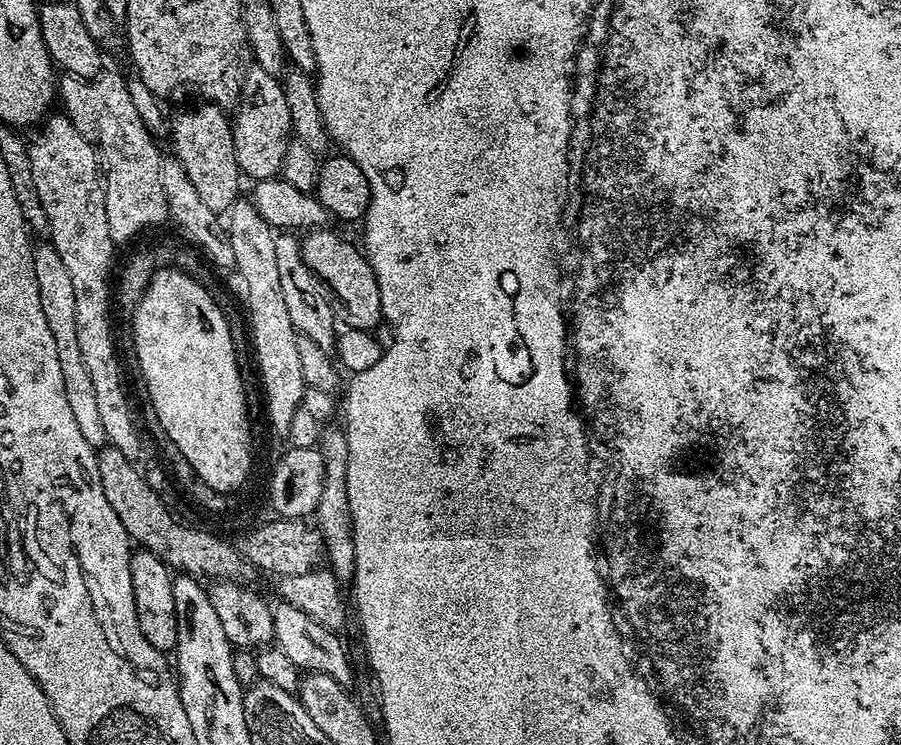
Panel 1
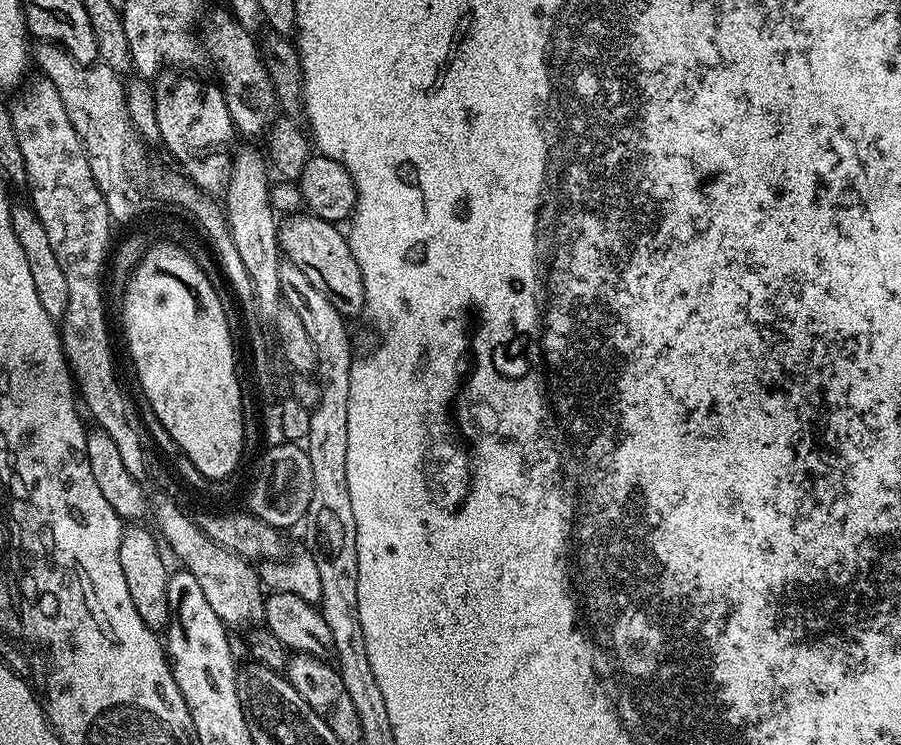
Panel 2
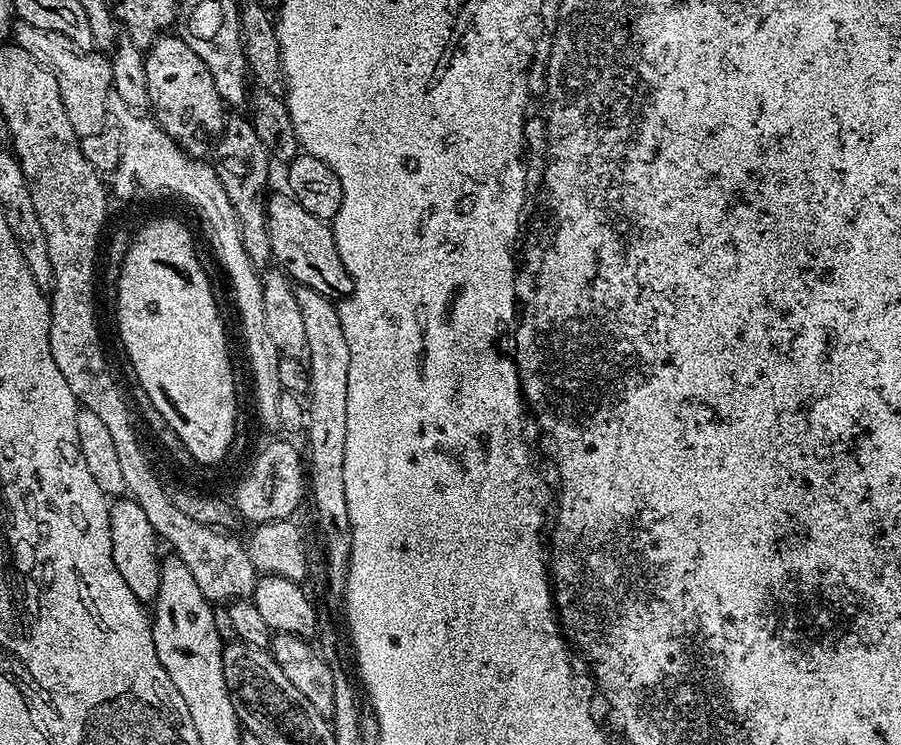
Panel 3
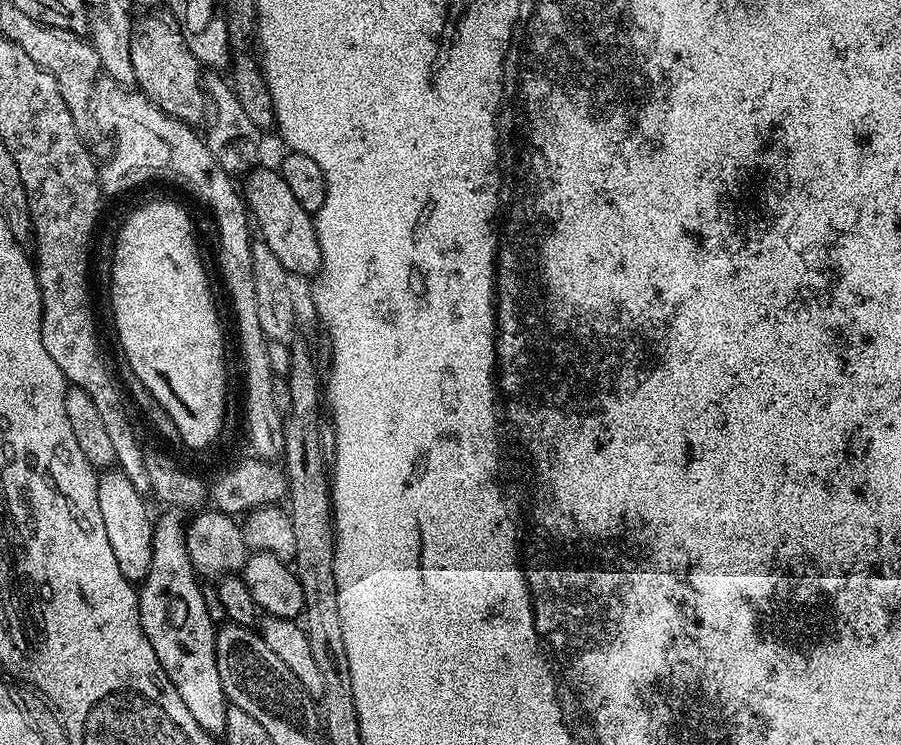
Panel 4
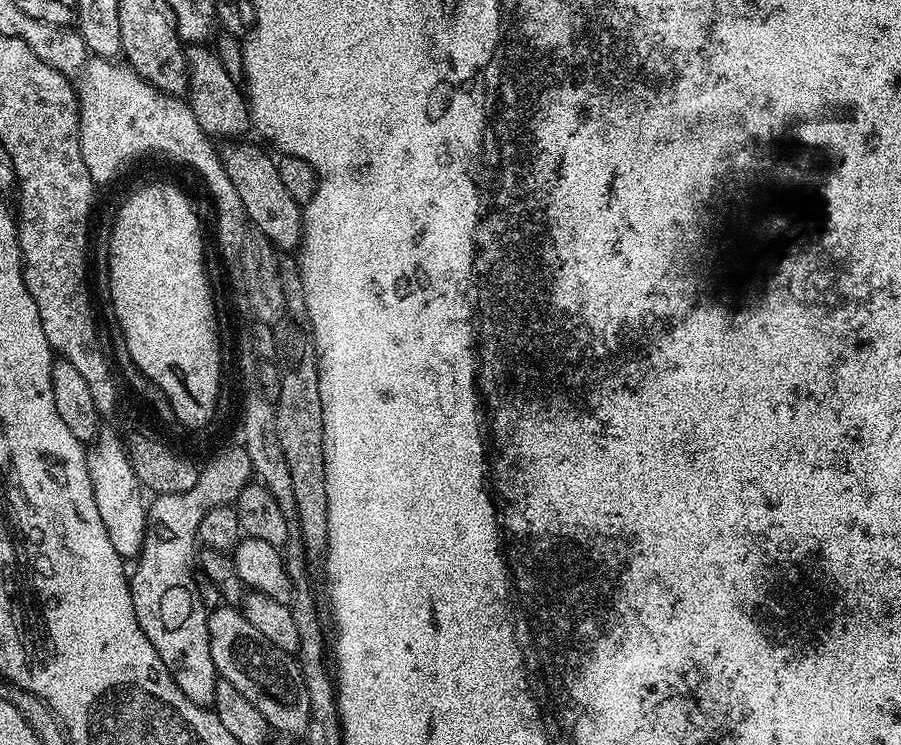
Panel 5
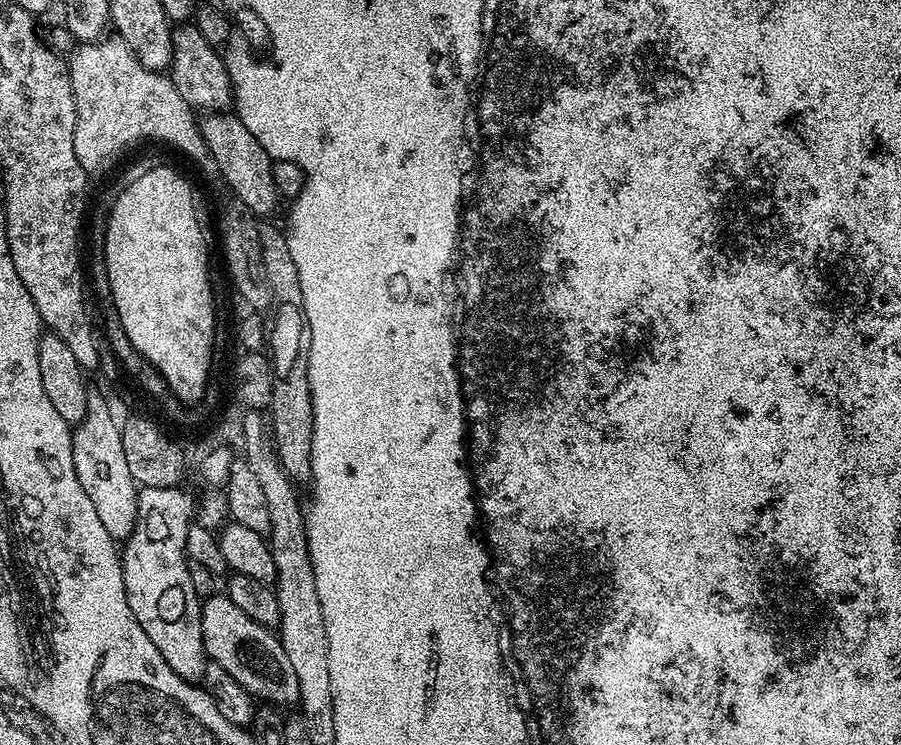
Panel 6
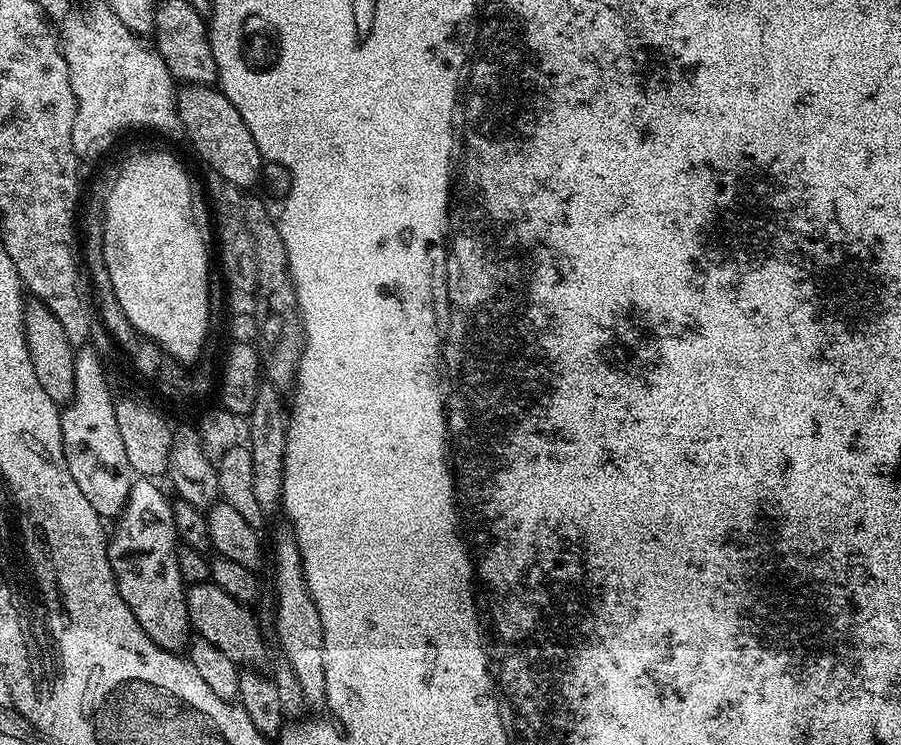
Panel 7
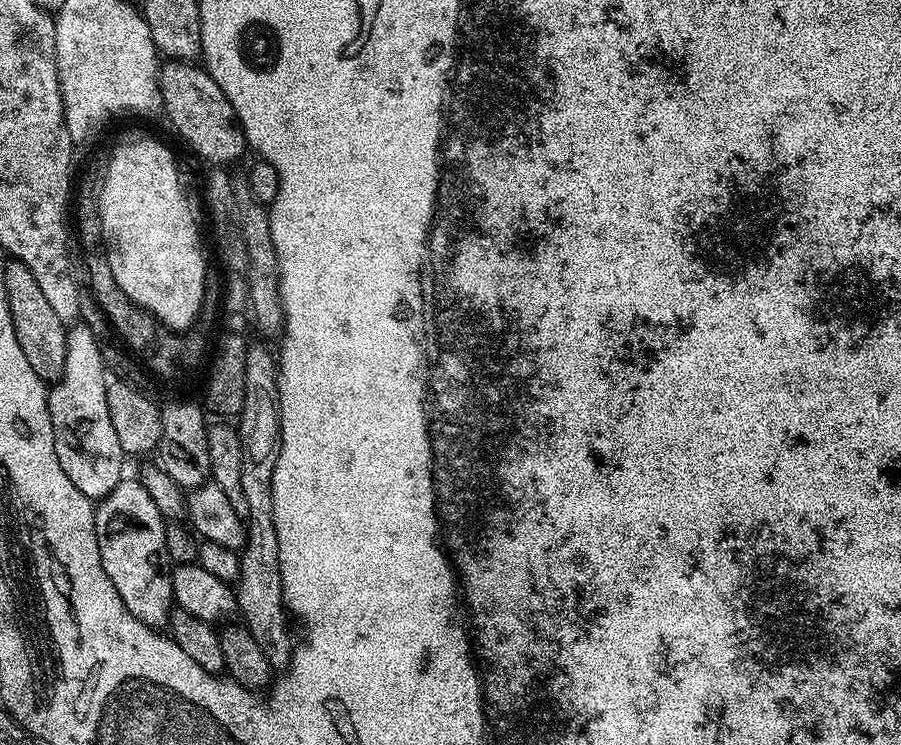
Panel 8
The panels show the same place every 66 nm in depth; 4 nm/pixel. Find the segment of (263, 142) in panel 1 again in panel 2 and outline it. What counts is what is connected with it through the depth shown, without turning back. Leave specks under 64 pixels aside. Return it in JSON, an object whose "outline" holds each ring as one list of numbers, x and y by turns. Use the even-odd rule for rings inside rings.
{"outline":[[223,10,223,11,224,12,218,12,216,14,212,14,209,16,208,21,206,21,207,18,203,21,202,28,205,28,205,30,204,30,204,36,203,36,203,30,202,30,202,48,203,48,203,51,206,53,207,59,209,56,209,58,212,59,214,63,216,63,217,70,221,72,221,76,220,76,221,81,219,80,219,83,222,85,222,91,223,91,224,97,226,98,226,106,230,110,230,118,232,119,233,129,235,129,235,131,239,133,239,135,241,132,241,134,244,136,260,136,264,132,264,127,266,127,267,124,270,123,272,120,272,111,275,113,278,108,278,105,276,103,276,95,274,94,274,84,270,82,268,68,267,68,265,59,262,57,262,52,261,52,261,58,260,58,260,52,258,49,256,49,257,37,253,35,253,33,247,32,247,30,244,29,243,26,241,26,239,22,237,22,235,16,232,15,231,11,228,11,228,10]]}

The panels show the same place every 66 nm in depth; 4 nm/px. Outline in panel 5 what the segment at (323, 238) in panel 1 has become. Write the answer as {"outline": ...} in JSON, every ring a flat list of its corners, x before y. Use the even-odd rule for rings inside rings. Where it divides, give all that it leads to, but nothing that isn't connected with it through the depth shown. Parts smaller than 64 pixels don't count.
{"outline":[[244,142,225,143,228,145,222,148,220,160,224,163,226,174,230,174,230,182,234,182,234,190,238,190,238,198,242,198,247,223,262,230,274,248,281,253,288,252,291,248,299,249,304,231,301,204,290,198,282,178,278,178,277,161,271,160,256,144,240,143]]}

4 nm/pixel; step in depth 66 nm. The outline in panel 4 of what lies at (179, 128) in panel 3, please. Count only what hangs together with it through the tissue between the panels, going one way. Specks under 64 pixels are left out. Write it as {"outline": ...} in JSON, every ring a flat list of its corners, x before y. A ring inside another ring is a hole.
{"outline":[[152,10,141,16,144,17,135,21,130,42,130,62,134,65,135,87,150,97,168,116,183,124,203,125,210,105,204,95,202,65,198,58,194,58,194,54,190,54,190,46,186,46,186,38,182,38,178,22,167,10]]}

